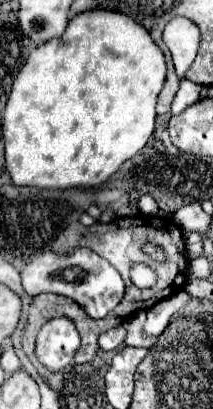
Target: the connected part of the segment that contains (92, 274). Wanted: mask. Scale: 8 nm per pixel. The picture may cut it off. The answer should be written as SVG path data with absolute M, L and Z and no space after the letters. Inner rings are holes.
M75 248L67 256L61 256L57 252L43 252L23 268L21 278L23 288L29 296L37 296L43 292L63 294L85 306L91 318L105 318L123 300L125 294L125 284L119 272L91 248Z

